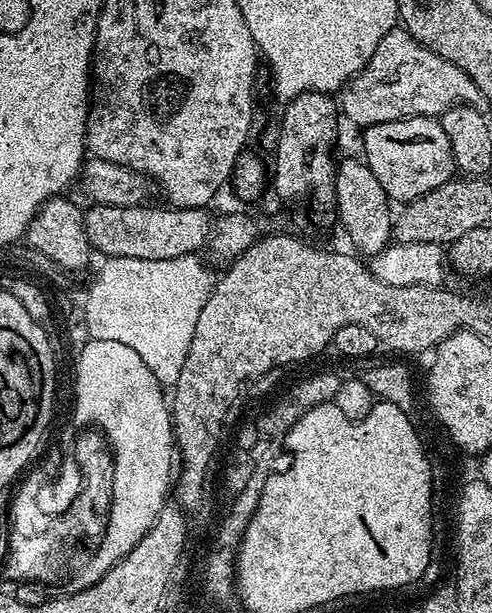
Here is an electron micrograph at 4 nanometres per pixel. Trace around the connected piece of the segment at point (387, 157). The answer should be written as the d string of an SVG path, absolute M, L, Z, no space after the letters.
M409 117L388 123L376 123L361 130L366 166L376 175L380 187L394 203L414 201L428 191L436 191L456 173L452 143L444 135L441 120L433 117Z

